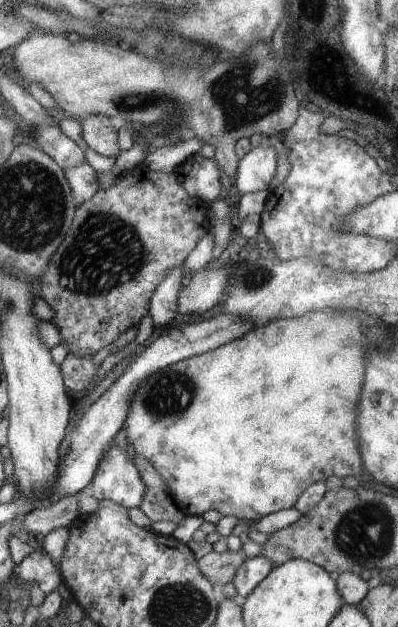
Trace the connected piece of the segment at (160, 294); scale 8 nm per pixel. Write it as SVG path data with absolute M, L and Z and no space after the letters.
M181 269L171 270L150 301L150 314L154 327L165 327L177 317L177 293L181 289Z

